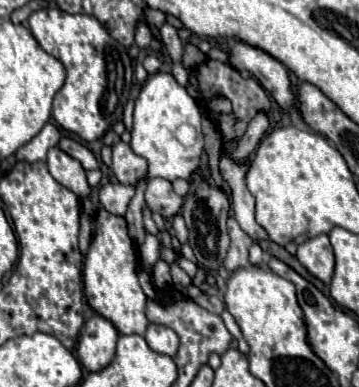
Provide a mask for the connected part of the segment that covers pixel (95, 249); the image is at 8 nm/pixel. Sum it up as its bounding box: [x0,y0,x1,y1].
[83,209,149,335]

